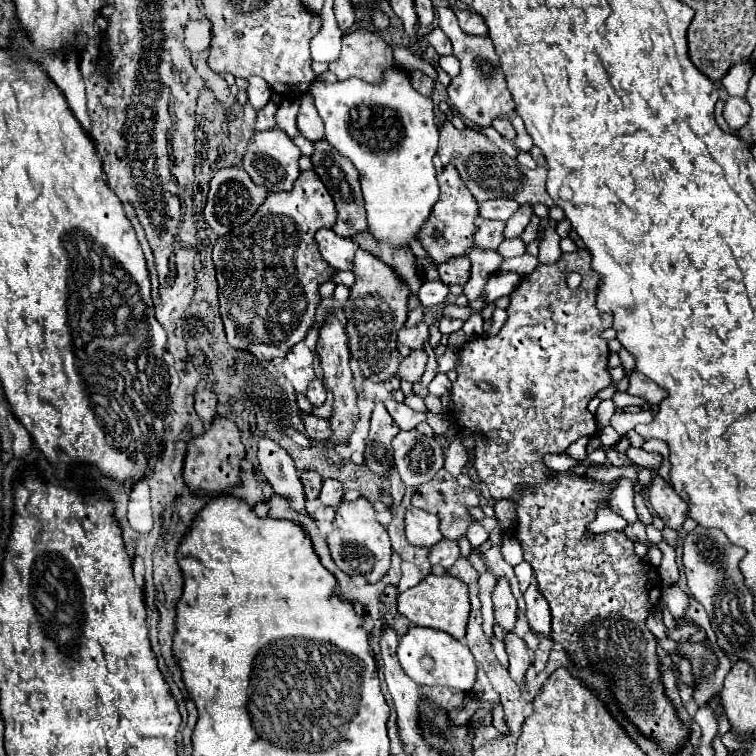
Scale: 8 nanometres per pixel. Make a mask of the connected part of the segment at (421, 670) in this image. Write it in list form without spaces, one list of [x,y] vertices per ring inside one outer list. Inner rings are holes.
[[[412,626],[398,644],[398,660],[406,674],[420,686],[448,686],[456,690],[470,692],[476,678],[476,662],[472,652],[440,630],[430,630],[422,626]]]

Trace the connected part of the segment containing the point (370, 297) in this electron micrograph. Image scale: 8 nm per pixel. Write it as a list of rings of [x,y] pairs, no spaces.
[[[360,248],[356,250],[352,270],[356,282],[350,288],[350,300],[344,304],[344,314],[348,318],[346,334],[350,338],[350,348],[352,354],[360,358],[360,370],[366,378],[374,382],[386,382],[398,372],[400,356],[396,350],[396,334],[406,322],[410,288],[406,280],[402,280],[398,272],[394,272],[394,268],[386,266],[386,262]]]

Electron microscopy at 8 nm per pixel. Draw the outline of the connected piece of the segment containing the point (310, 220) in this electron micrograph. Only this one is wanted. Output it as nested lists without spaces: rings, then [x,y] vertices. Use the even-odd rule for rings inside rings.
[[[308,170],[300,172],[290,192],[270,192],[246,224],[216,240],[212,260],[230,346],[272,360],[286,356],[294,344],[306,338],[320,304],[318,288],[338,272],[318,252],[314,234],[320,228],[332,228],[334,222],[334,200],[322,180]]]

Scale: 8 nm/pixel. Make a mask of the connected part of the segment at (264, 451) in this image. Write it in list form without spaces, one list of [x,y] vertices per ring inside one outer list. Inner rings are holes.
[[[262,438],[258,442],[258,464],[260,464],[260,472],[264,474],[272,490],[276,494],[288,496],[292,500],[292,508],[298,512],[304,512],[300,476],[288,452],[278,442]]]

